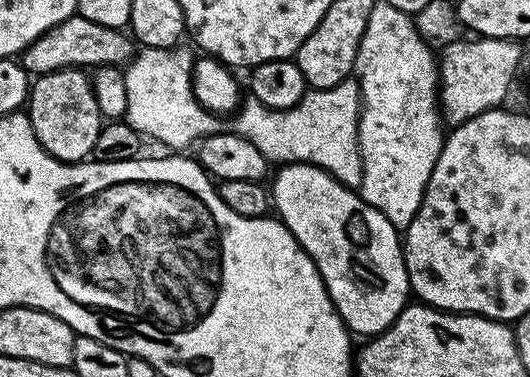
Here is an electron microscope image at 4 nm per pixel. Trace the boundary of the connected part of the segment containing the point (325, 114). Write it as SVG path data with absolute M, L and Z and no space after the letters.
M354 77L345 79L328 90L308 89L300 102L284 110L271 110L261 104L255 97L247 96L230 119L230 129L253 144L261 152L268 163L286 164L288 162L304 162L322 170L328 170L338 182L358 188L363 175L363 165L359 155L359 112L361 99L359 97L359 83Z

